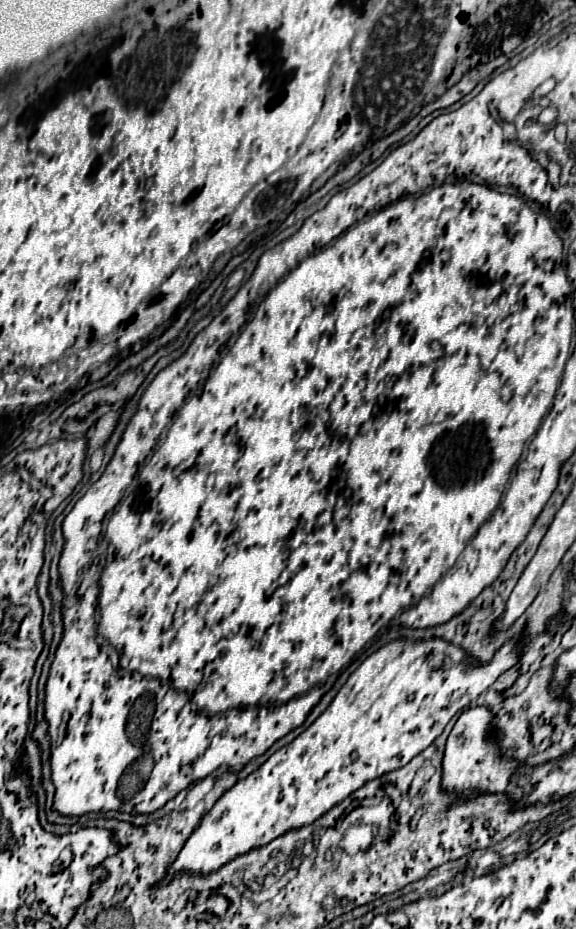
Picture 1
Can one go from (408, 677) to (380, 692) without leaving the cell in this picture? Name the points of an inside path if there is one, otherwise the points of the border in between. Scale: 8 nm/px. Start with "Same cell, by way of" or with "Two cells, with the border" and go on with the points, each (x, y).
Same cell, by way of (385, 691)

